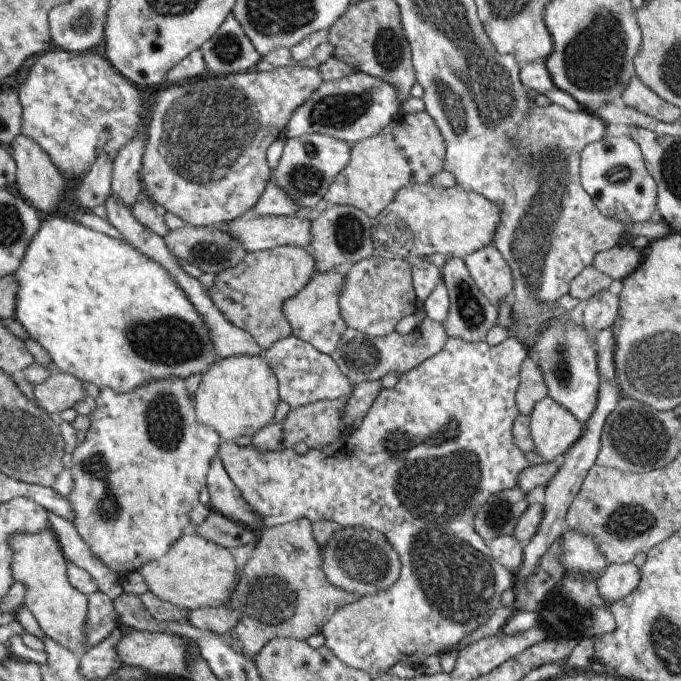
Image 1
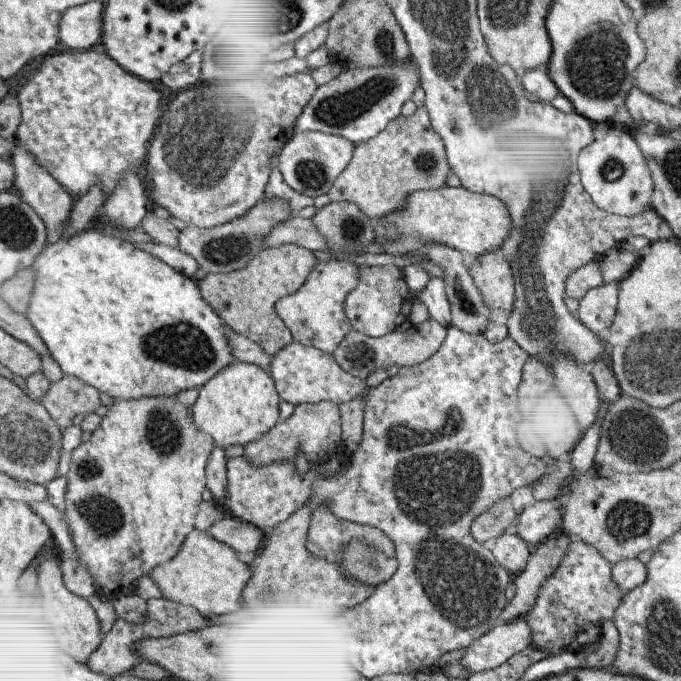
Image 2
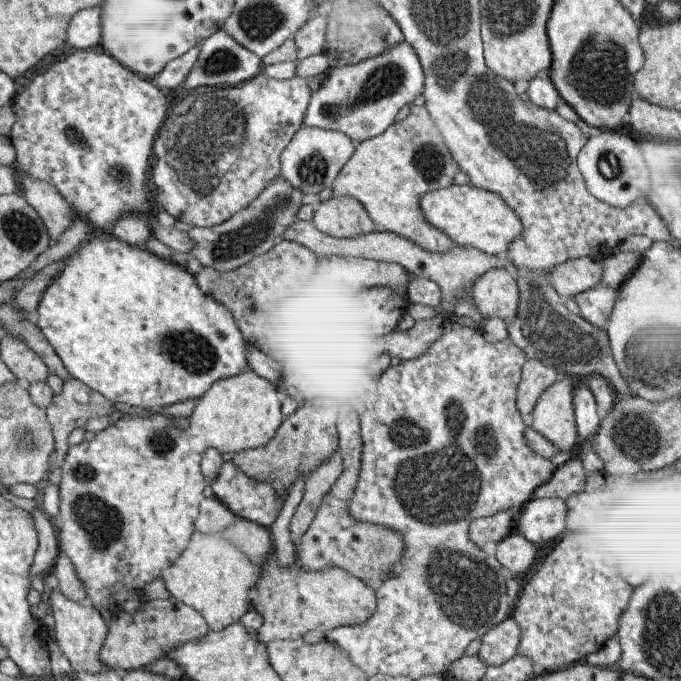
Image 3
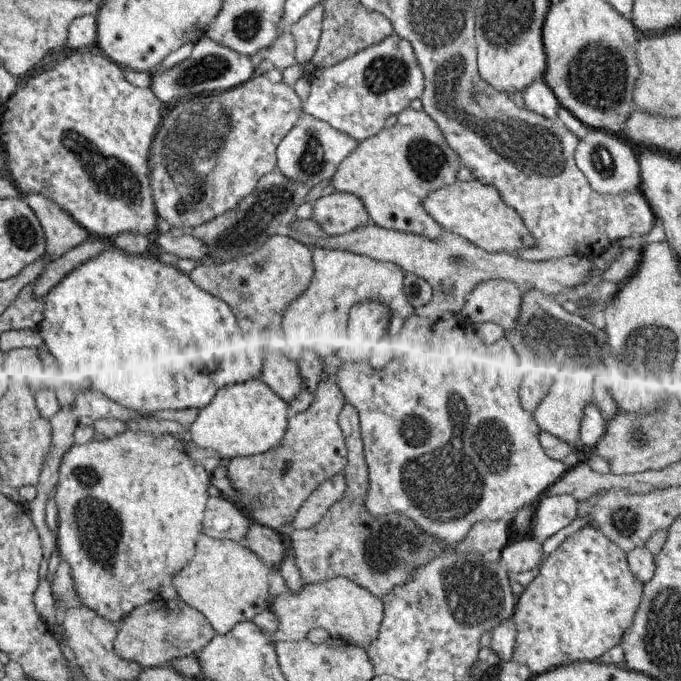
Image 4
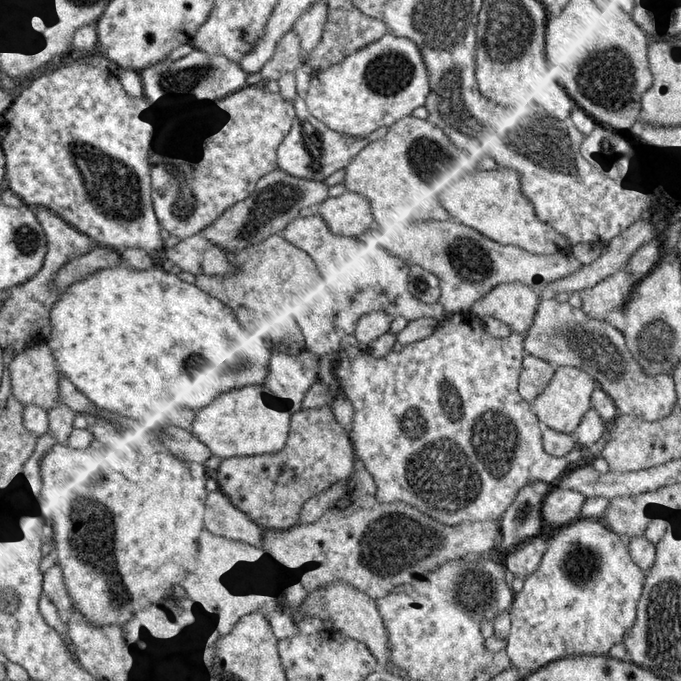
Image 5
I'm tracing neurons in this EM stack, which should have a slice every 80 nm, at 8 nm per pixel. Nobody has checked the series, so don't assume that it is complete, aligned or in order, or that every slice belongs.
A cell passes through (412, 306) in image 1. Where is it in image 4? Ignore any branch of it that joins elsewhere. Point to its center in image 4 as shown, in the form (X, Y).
(366, 322)

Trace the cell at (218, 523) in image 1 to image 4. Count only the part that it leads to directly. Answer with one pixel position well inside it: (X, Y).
(269, 545)

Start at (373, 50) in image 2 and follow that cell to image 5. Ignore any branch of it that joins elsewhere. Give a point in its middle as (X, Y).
(347, 29)

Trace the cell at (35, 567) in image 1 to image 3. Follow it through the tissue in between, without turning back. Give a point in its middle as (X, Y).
(80, 630)

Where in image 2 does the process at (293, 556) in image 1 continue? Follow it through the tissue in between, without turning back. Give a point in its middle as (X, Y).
(290, 595)

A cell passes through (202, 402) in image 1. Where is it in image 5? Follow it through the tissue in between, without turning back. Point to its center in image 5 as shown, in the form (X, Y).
(250, 422)

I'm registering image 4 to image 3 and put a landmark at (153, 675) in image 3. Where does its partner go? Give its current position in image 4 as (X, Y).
(158, 675)

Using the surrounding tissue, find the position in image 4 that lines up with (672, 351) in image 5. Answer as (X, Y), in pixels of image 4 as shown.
(663, 355)

